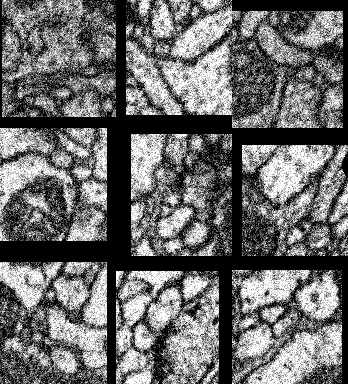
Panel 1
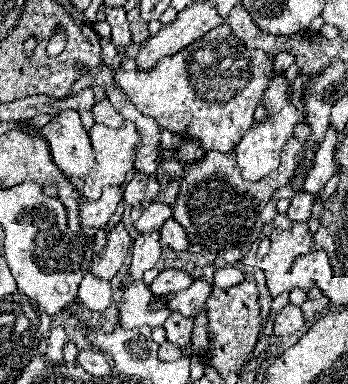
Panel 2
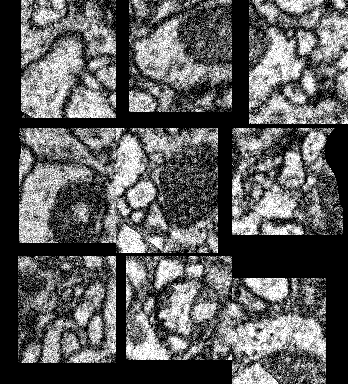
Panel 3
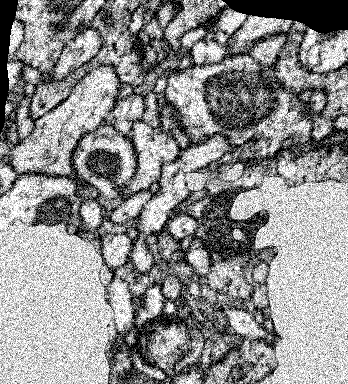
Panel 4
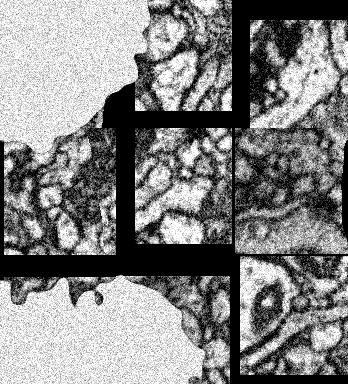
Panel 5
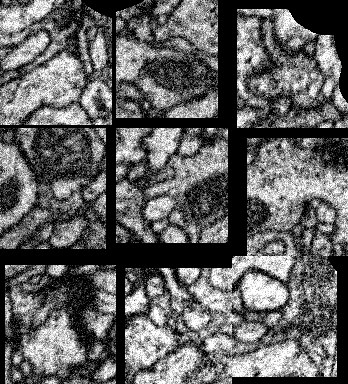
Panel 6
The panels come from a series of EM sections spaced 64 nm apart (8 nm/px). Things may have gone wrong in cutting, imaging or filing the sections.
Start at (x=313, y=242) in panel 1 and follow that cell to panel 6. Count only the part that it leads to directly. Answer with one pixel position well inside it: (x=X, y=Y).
(x=322, y=248)

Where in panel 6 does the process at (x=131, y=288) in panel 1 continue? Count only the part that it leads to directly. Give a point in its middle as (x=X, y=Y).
(x=155, y=286)

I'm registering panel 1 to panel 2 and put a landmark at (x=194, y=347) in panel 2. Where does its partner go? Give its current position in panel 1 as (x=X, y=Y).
(x=159, y=356)

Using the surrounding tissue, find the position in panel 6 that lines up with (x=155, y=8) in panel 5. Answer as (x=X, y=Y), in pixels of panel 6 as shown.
(x=138, y=316)

